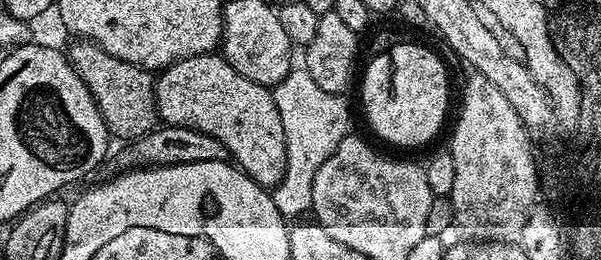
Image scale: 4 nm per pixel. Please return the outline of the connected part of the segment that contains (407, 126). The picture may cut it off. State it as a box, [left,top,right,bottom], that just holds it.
[360,41,448,147]

